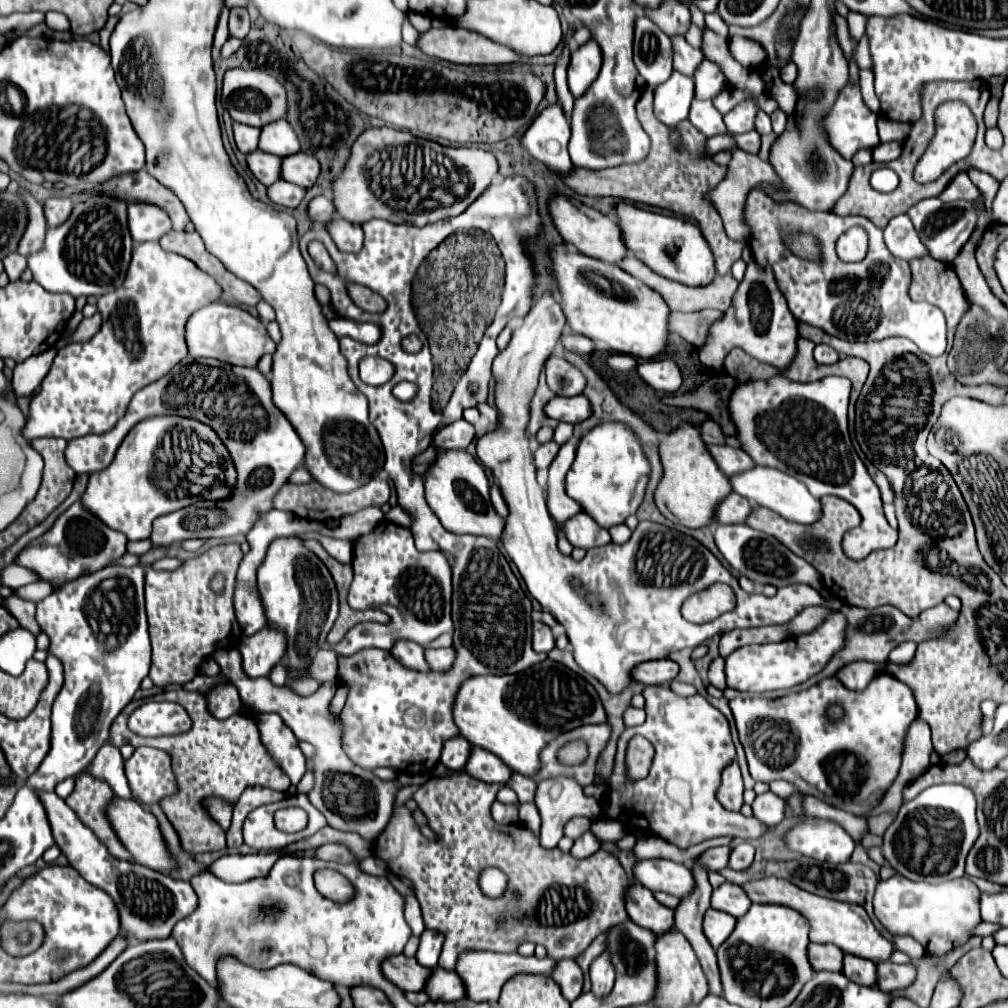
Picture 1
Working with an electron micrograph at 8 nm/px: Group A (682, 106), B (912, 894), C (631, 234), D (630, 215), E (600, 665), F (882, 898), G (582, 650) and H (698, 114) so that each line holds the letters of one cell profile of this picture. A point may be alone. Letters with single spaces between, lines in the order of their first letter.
A
B F
C D
E G
H

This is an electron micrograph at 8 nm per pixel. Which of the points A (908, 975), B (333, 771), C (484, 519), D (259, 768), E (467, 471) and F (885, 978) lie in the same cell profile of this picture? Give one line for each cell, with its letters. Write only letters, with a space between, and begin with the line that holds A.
A F
B
C E
D

